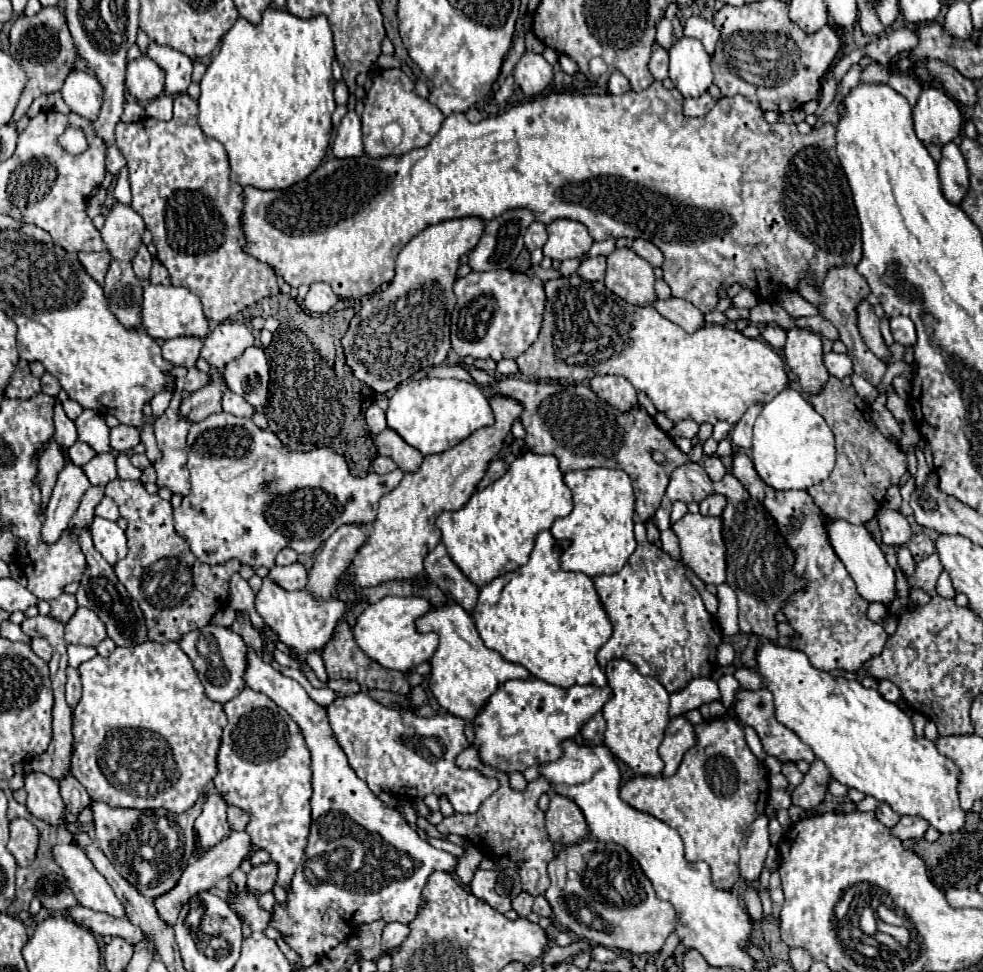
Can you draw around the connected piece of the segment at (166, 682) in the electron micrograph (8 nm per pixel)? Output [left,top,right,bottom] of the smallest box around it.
[72,641,226,813]

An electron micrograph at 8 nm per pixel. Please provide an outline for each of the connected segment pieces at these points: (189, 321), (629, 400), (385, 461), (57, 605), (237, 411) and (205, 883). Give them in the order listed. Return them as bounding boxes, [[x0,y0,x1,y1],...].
[[142,285,208,339],[590,375,636,409],[372,457,396,475],[50,593,76,623],[222,389,254,417],[154,831,252,927]]

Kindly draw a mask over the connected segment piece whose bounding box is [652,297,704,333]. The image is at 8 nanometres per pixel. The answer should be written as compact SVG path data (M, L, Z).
M668 297L668 299L656 299L652 303L652 307L662 317L666 317L668 321L680 325L688 333L694 333L694 329L704 325L702 311L694 309L694 305L690 305L688 301L682 301L682 299L676 299L676 297Z

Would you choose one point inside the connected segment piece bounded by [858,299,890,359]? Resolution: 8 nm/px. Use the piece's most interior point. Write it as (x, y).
(867, 321)

